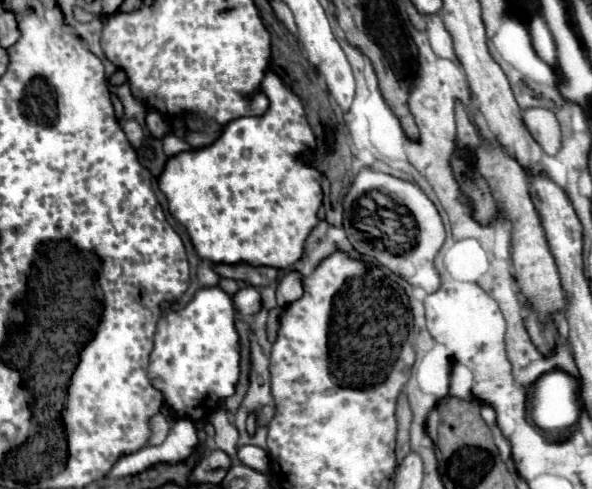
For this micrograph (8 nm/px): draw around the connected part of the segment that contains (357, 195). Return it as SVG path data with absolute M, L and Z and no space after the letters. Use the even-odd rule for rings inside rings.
M363 168L343 200L343 210L343 226L355 250L375 256L383 266L403 276L411 286L419 286L425 292L439 290L441 278L433 260L445 242L445 228L435 204L417 184ZM379 194L391 200L391 208L377 202Z

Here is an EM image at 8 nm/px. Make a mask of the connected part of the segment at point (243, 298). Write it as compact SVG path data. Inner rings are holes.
M243 286L237 294L235 294L235 306L241 314L257 314L261 310L261 298L257 288L253 286Z

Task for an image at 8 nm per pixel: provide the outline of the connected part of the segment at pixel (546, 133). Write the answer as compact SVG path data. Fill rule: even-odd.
M527 108L523 110L525 126L529 128L531 136L537 140L537 144L549 154L557 154L557 146L561 148L561 130L555 114L545 108Z

